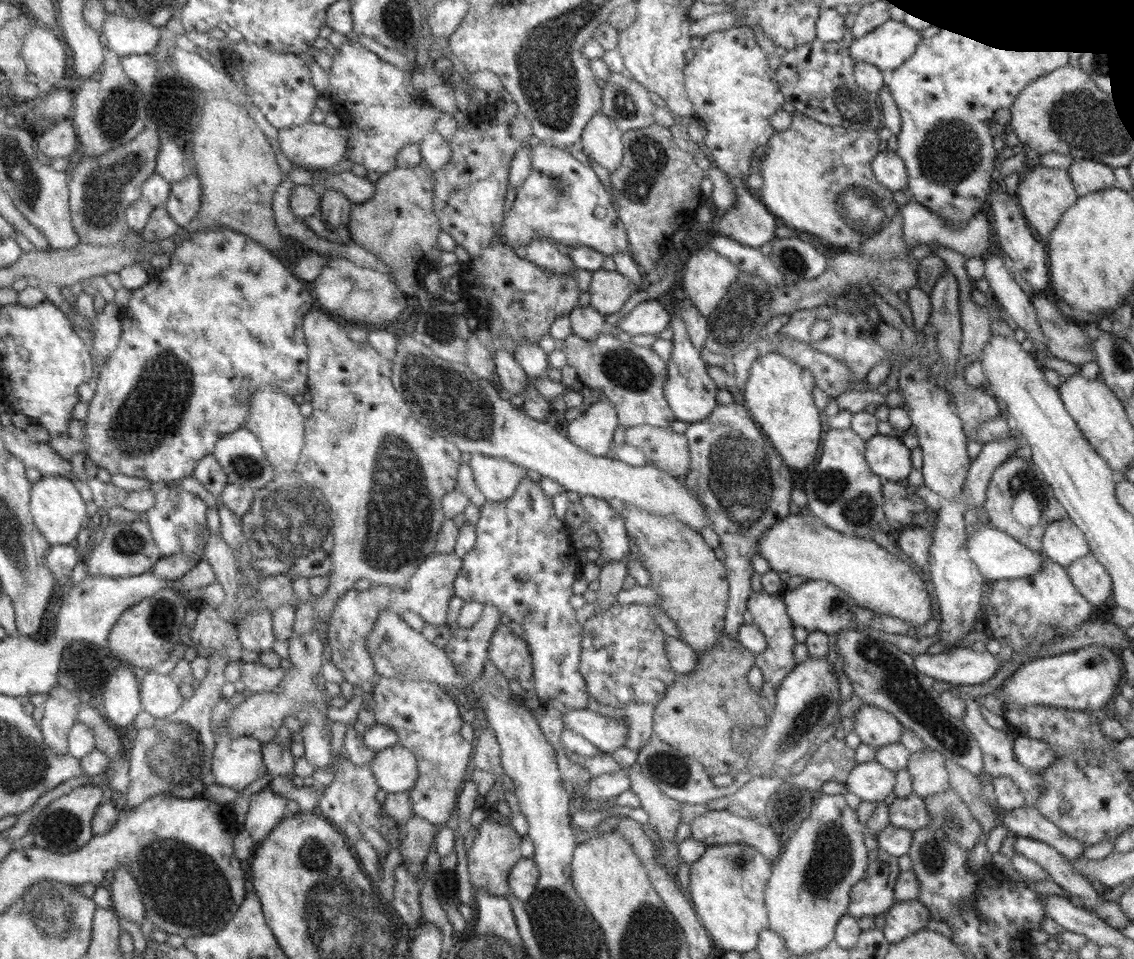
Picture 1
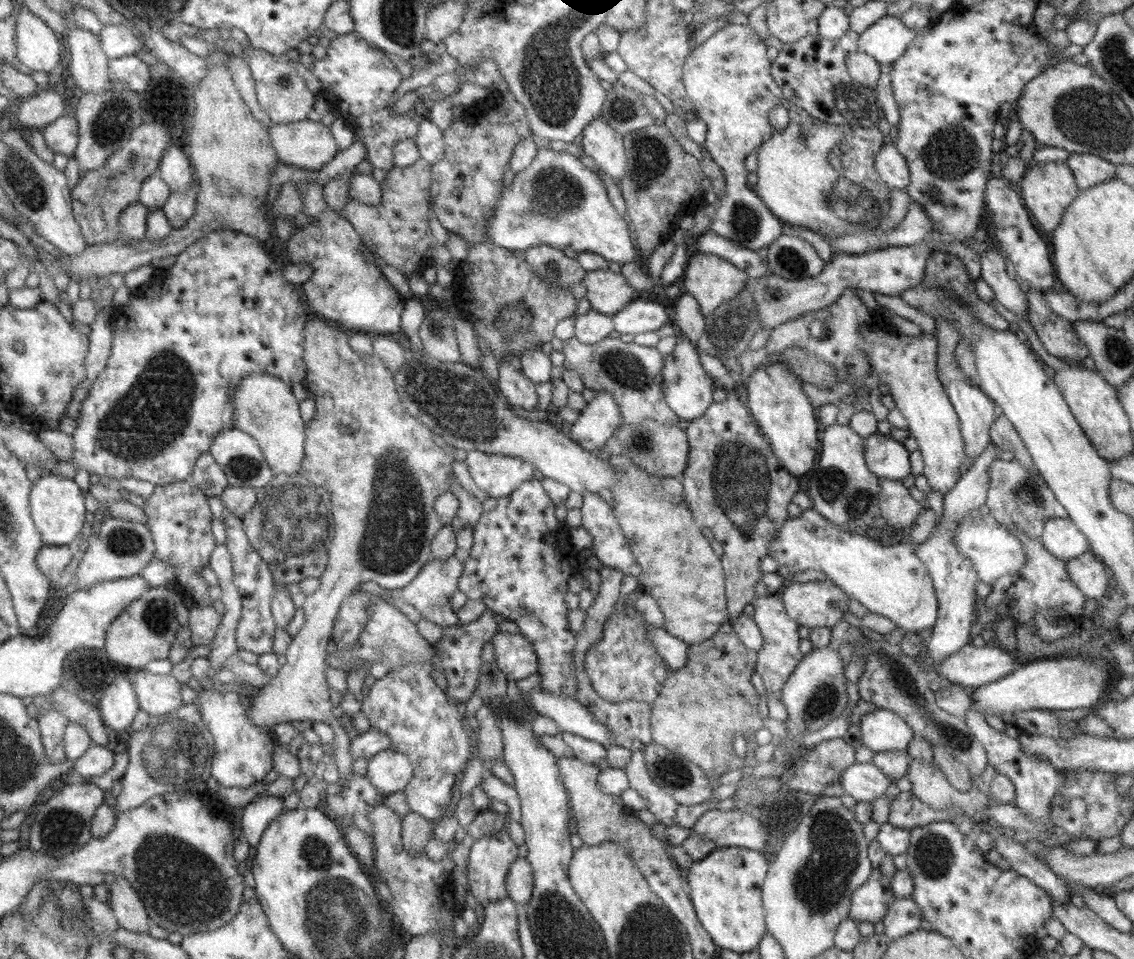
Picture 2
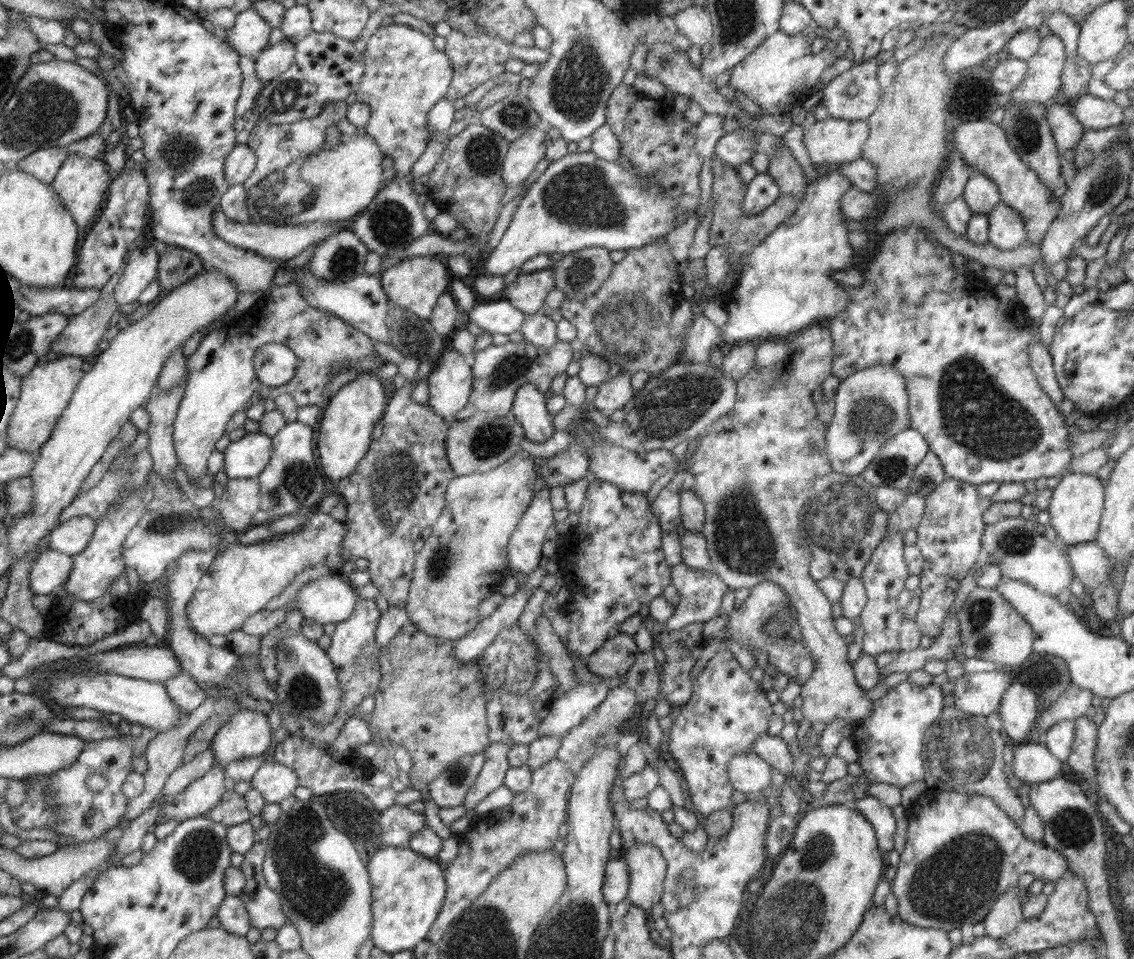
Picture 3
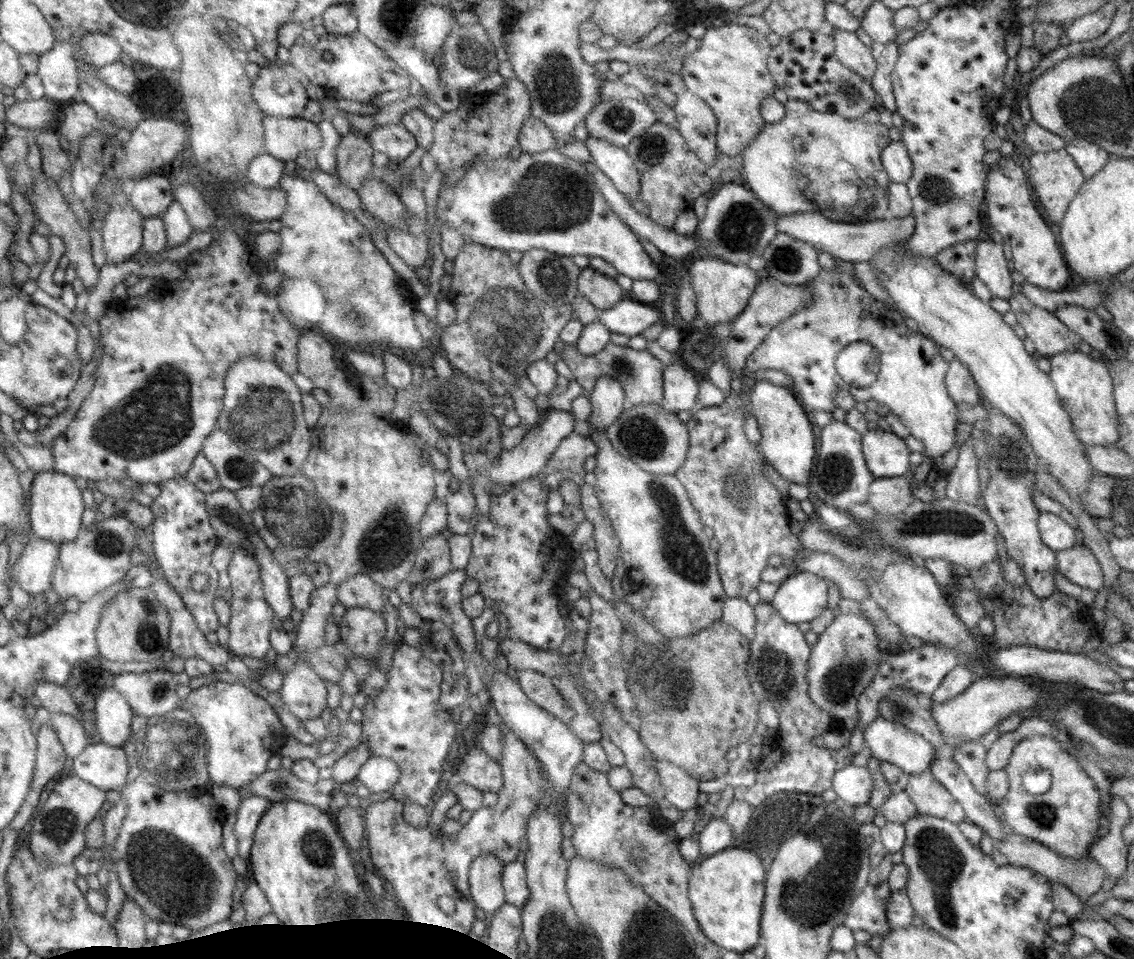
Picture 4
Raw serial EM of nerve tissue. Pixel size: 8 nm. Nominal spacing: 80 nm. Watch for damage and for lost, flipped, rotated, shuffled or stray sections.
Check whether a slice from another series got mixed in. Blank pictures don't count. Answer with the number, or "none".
none

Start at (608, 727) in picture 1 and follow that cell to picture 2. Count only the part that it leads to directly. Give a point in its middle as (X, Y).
(569, 715)

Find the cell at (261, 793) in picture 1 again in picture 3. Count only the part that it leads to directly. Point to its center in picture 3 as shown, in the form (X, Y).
(881, 817)

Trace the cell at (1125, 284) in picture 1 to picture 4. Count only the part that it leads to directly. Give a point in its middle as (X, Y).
(1109, 225)

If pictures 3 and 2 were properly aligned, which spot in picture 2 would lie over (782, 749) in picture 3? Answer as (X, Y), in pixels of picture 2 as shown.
(351, 749)

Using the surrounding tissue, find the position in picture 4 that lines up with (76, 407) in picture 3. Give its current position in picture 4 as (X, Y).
(1057, 407)

